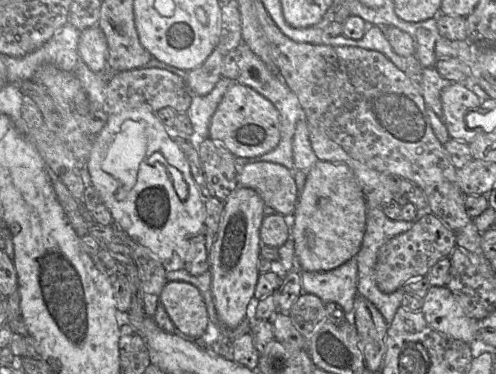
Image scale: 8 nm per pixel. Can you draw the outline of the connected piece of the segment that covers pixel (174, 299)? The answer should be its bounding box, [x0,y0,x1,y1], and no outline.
[159,281,208,340]

